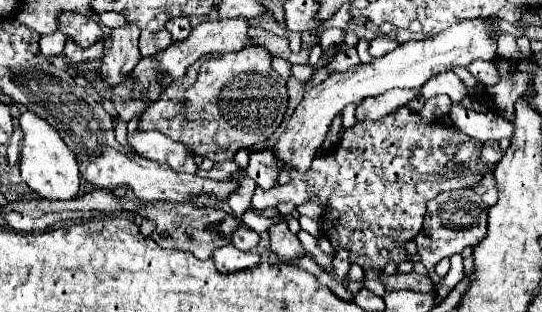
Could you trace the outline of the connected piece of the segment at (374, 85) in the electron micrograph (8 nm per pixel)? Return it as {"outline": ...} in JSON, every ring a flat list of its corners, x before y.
{"outline":[[464,19,462,23,456,23,454,27,448,27,440,35,428,37,424,41,406,41,398,45,388,55,382,55,374,59,374,63,360,63,356,67,350,67,344,73,330,75,324,83,314,87,312,91,304,93,300,105,296,107,292,119,286,125,286,131,280,135,276,147,278,147,278,159,280,163,288,163,290,167,298,167,300,171,306,171,310,167,316,149,322,145,324,135,332,123,332,119,342,113,342,109,348,103,360,105,366,97,386,93,388,89,396,87,422,87,428,79,432,79,438,73,450,71,454,67,468,67,472,61,492,61,496,57,498,49,498,35,500,31,494,31,494,23,486,19]]}

